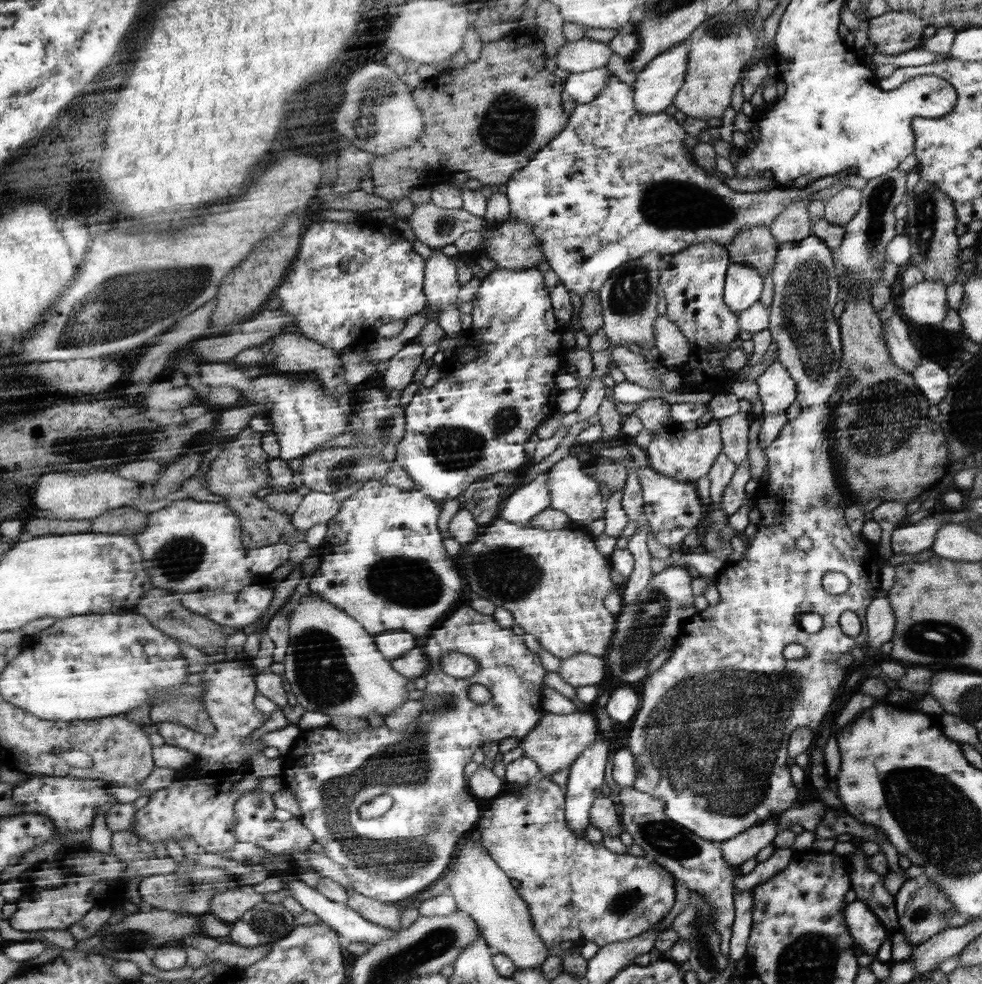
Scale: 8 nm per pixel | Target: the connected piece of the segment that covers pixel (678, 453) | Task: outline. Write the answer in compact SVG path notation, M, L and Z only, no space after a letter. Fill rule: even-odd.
M652 397L638 403L633 412L642 421L644 430L652 435L645 450L649 466L658 474L678 482L697 481L709 473L718 454L723 451L719 420L713 418L706 426L696 426L694 430L687 431L671 417L670 405L664 398Z

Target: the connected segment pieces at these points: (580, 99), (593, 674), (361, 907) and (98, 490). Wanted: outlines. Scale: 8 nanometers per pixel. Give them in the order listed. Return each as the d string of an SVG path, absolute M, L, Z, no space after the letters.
M607 67L588 72L570 73L570 76L565 79L564 91L570 94L578 105L588 104L607 87L611 74L613 73Z
M581 653L570 656L570 659L560 660L558 674L570 686L594 686L604 679L607 668L602 657Z
M354 889L346 890L346 892L349 896L347 906L361 913L366 920L392 931L399 931L401 929L400 918L402 914L398 905L374 900L358 893Z
M104 470L92 472L92 474L84 474L84 476L70 476L70 474L64 474L64 472L52 472L52 474L42 476L40 482L38 482L38 486L36 486L36 490L34 490L34 506L38 508L36 516L38 518L60 518L60 520L65 521L92 520L112 509L126 507L126 504L130 504L132 500L139 498L139 485L134 480L125 479L118 476L118 474L104 472Z

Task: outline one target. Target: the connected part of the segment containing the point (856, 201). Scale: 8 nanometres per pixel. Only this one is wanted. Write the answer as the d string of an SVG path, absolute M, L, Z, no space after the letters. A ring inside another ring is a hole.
M843 187L826 202L823 218L832 225L845 226L859 212L862 198L860 190Z

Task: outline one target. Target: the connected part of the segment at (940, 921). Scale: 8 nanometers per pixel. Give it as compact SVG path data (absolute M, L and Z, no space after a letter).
M907 878L902 887L894 894L895 909L898 915L899 929L912 947L926 943L932 936L946 930L945 912L957 912L957 908L939 889L939 886L927 879Z

